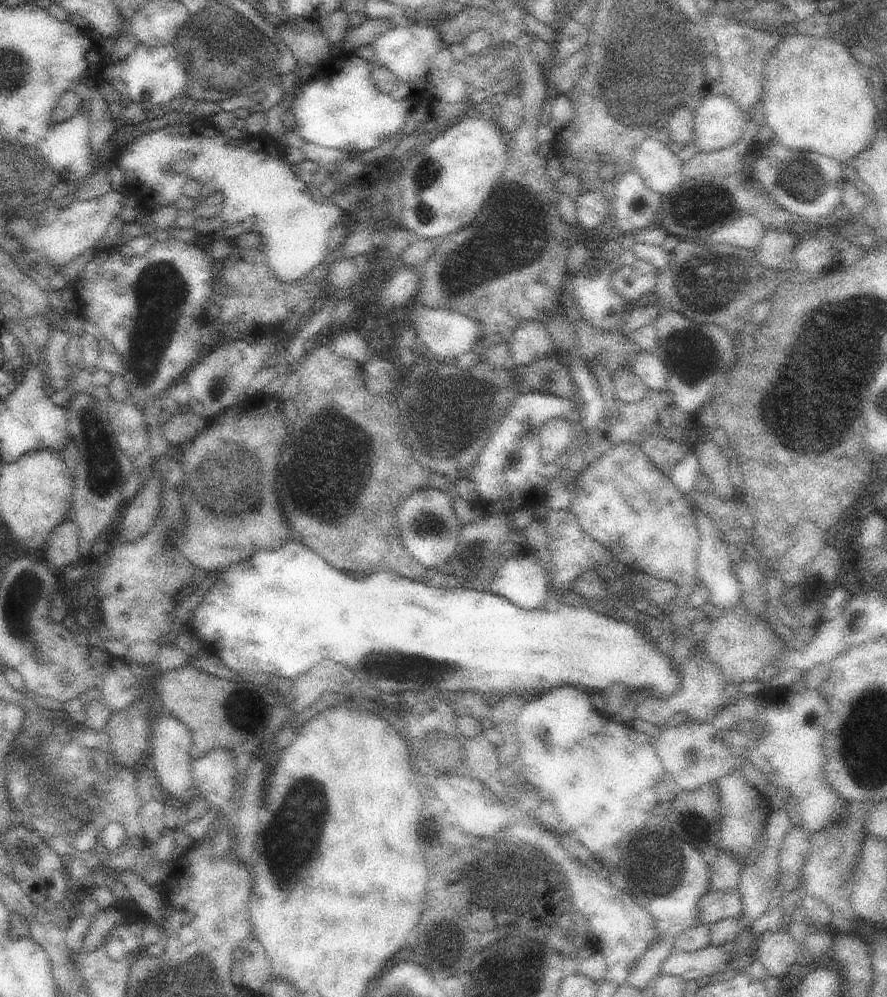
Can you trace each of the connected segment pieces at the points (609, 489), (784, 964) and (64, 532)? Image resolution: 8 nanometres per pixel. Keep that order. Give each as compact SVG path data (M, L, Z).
M619 442L609 446L603 456L587 464L579 482L577 494L571 502L571 512L575 514L579 526L591 540L597 540L609 554L633 574L647 574L663 582L675 582L679 586L673 598L673 626L675 644L673 660L683 666L691 656L691 626L703 614L701 610L687 608L687 596L695 586L699 586L697 576L697 556L699 556L699 532L695 516L687 498L675 488L675 484L665 476L641 450L641 446L631 442Z
M781 928L777 932L763 932L759 936L755 954L757 962L765 966L769 976L783 980L787 974L793 972L799 954L799 944L787 932L787 928Z
M69 508L67 520L47 536L43 544L43 552L55 570L79 564L81 552L79 552L79 536L77 536L73 508Z

